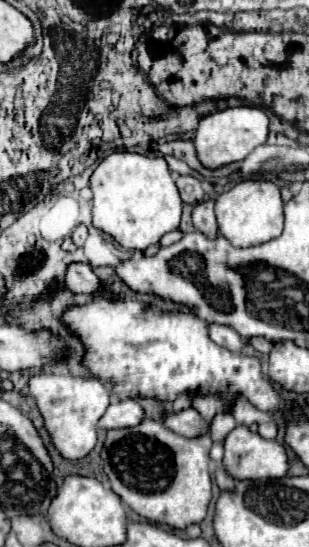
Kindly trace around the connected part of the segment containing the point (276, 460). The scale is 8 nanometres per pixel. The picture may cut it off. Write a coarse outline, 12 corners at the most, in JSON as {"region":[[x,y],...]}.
{"region":[[238,424],[224,440],[234,480],[274,480],[290,470],[286,446]]}

